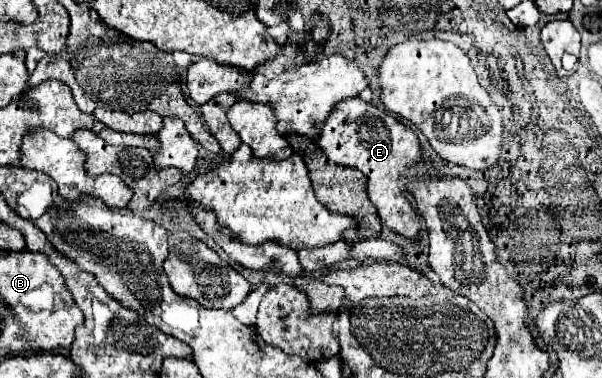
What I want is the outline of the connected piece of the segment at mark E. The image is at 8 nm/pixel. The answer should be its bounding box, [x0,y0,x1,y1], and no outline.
[319,96,421,242]

